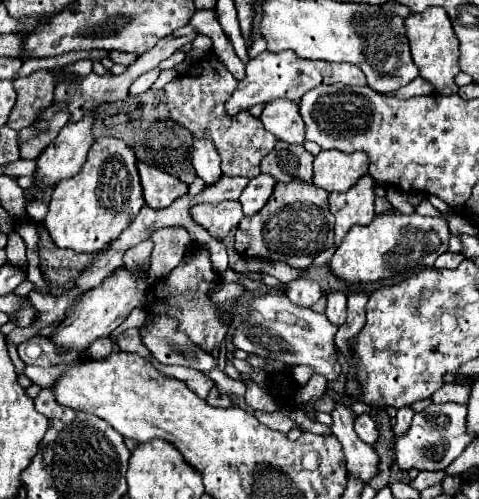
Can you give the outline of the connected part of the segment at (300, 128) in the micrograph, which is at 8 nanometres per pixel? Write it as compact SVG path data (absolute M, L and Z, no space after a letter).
M271 100L265 104L261 112L261 122L265 130L271 132L275 138L281 138L289 144L303 144L305 124L299 116L297 102L291 100Z

